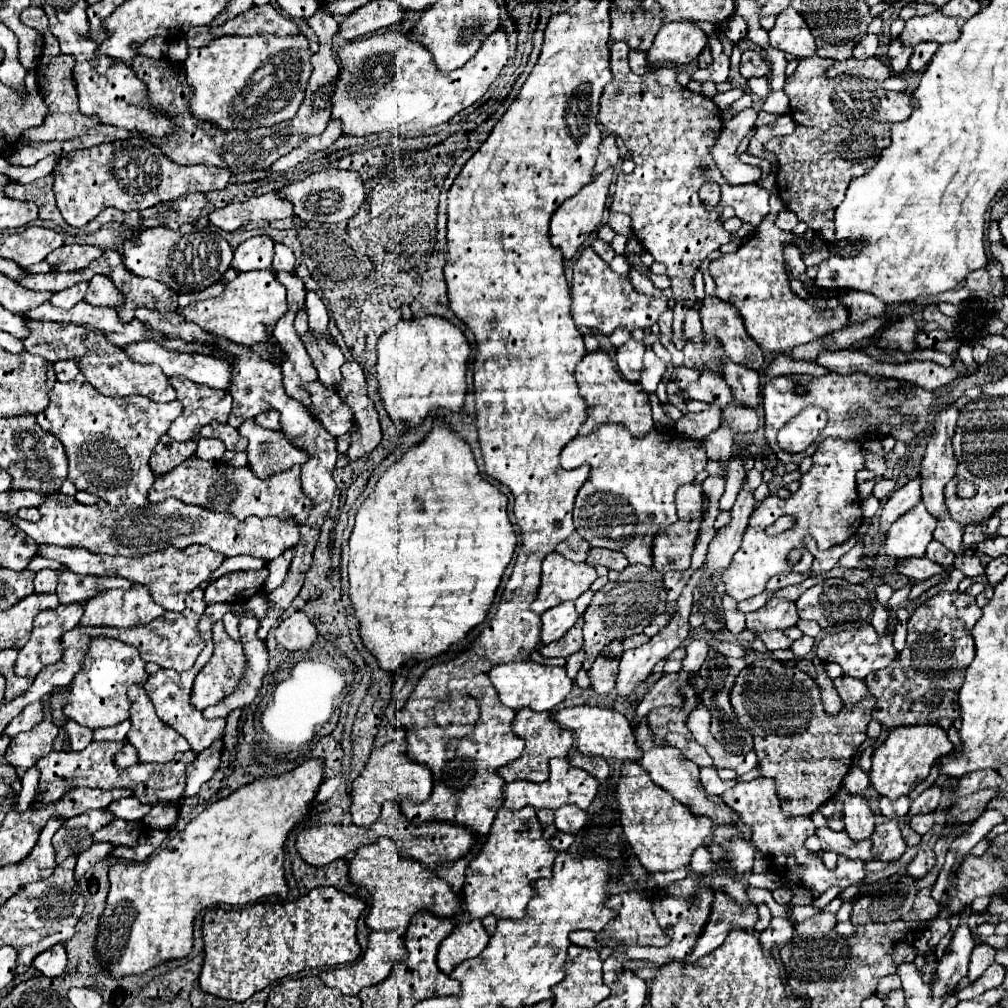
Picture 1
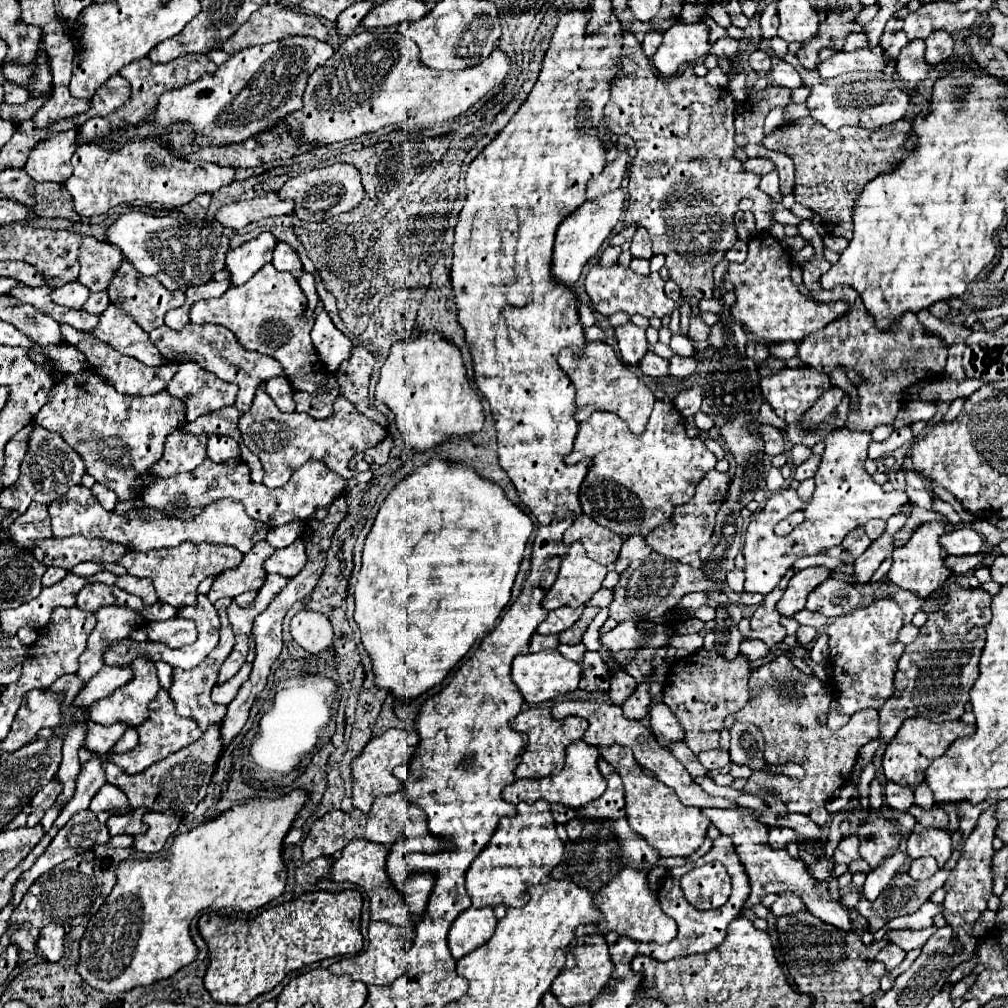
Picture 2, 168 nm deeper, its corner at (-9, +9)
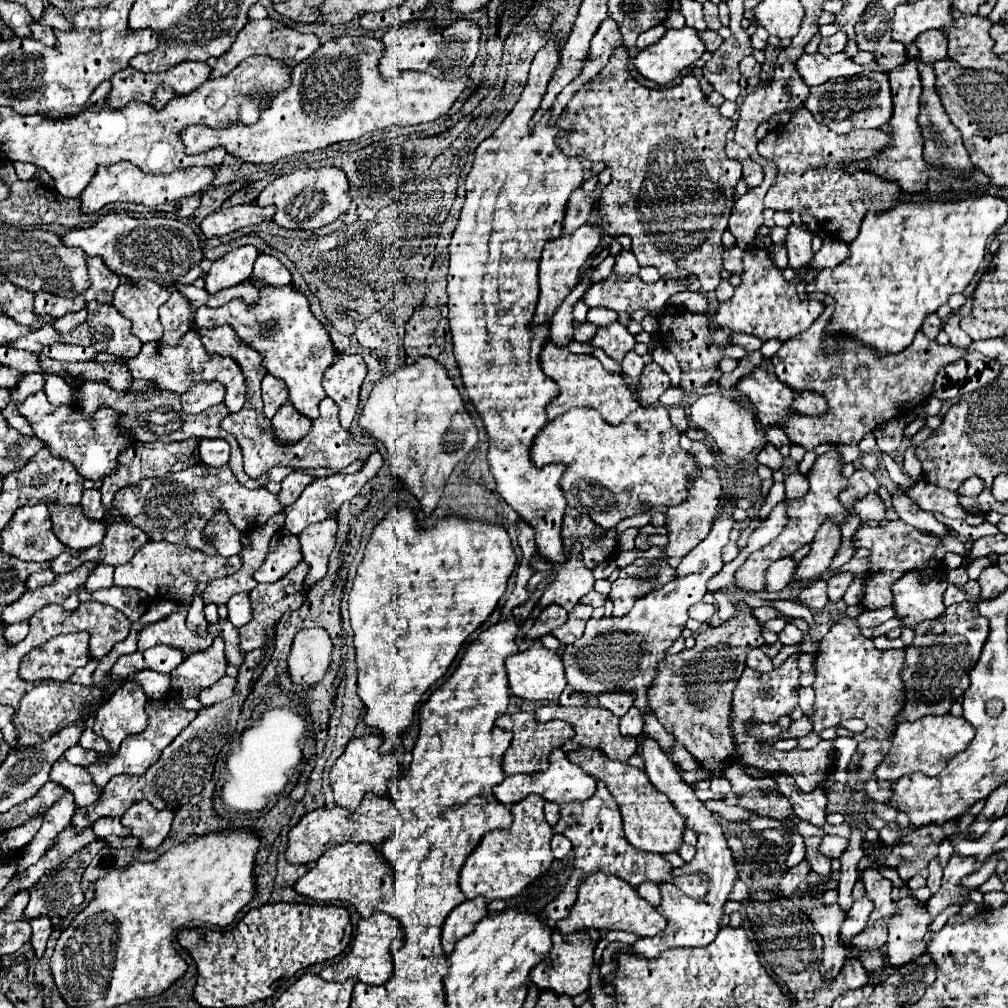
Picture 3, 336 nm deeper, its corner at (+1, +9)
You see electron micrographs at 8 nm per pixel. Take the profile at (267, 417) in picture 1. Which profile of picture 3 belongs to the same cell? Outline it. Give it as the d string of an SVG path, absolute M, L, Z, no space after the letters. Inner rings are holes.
M267 373L263 377L263 405L265 405L263 413L265 417L271 419L285 401L287 401L287 385L281 379Z

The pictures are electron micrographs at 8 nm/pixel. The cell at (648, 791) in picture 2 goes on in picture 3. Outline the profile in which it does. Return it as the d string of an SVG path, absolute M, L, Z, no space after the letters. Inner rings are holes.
M577 749L569 753L571 761L585 769L589 775L605 781L609 791L613 793L621 817L623 817L623 827L625 827L625 837L631 845L643 851L653 851L653 853L677 853L679 847L683 845L683 831L687 829L687 819L677 813L675 805L665 797L665 793L653 789L649 779L645 777L643 783L639 783L639 769L631 767L629 763L613 761L599 749Z

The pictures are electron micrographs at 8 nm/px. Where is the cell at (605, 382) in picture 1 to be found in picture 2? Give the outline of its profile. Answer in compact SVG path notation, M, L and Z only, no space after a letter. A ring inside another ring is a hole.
M587 343L581 357L561 353L557 357L557 361L559 361L559 367L569 375L569 379L577 387L575 419L579 423L585 421L593 411L611 411L611 413L619 415L635 435L643 433L643 429L649 421L653 403L655 403L655 395L644 379L635 377L633 371L615 355L611 345L607 345L607 343Z

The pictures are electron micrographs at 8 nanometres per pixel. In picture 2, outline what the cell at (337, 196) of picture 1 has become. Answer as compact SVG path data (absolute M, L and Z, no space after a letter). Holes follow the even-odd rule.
M337 163L331 167L313 169L303 175L297 175L293 179L287 179L277 195L279 195L279 199L295 201L295 211L293 211L295 217L299 217L303 221L323 221L327 217L341 215L341 213L355 209L363 201L365 191L363 191L357 167Z

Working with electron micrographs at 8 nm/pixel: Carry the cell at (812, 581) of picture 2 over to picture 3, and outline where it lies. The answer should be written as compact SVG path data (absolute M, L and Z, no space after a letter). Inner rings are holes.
M831 521L821 525L821 529L817 531L817 537L811 543L811 551L807 553L805 559L799 561L795 569L795 575L797 575L795 583L807 585L815 581L815 577L827 573L831 559L839 549L839 541L841 541L841 531L837 529L837 525L833 525Z

